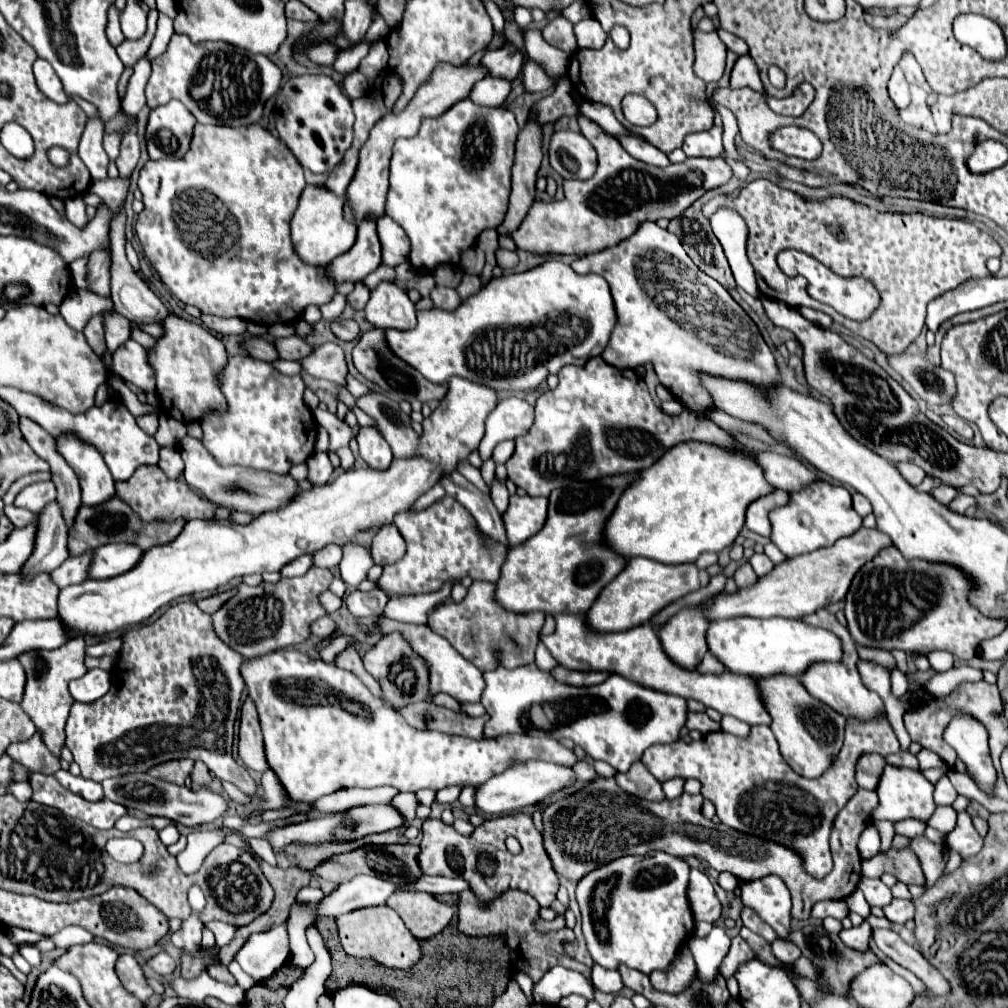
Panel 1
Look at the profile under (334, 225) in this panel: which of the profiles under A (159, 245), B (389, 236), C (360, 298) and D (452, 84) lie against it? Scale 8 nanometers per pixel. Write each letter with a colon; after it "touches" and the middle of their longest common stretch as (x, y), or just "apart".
A: touches (291, 237)
B: apart
C: apart
D: touches (345, 214)

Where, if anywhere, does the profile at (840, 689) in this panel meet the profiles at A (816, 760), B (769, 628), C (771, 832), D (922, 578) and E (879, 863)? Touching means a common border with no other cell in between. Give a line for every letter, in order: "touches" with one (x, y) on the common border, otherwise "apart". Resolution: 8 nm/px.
A: touches (819, 699)
B: touches (827, 630)
C: touches (864, 720)
D: touches (851, 637)
E: apart

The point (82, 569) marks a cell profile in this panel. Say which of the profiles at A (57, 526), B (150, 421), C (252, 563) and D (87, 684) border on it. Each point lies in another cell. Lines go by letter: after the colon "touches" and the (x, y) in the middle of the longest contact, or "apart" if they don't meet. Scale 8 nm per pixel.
A: touches (60, 564)
B: apart
C: touches (75, 583)
D: apart

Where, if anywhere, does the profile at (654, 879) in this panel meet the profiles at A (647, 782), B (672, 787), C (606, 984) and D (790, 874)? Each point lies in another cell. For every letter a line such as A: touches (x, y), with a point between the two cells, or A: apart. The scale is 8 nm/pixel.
A: apart
B: apart
C: touches (605, 967)
D: touches (632, 855)

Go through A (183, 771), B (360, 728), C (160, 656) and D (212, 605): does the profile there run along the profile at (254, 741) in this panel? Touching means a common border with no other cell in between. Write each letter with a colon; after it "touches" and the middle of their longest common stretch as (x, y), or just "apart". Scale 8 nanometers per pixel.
A: apart
B: touches (261, 731)
C: touches (244, 766)
D: apart

